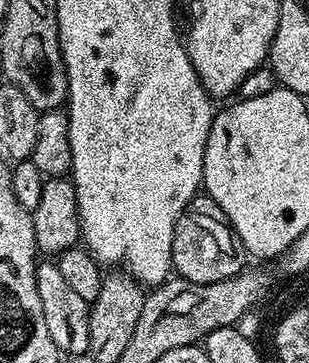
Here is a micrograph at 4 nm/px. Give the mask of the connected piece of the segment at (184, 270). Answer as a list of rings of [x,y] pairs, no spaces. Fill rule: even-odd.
[[[199,193],[185,206],[185,211],[177,218],[175,233],[171,241],[172,270],[180,278],[192,283],[214,283],[234,279],[241,270],[242,248],[237,235],[227,221],[223,209],[215,205],[211,196]]]

